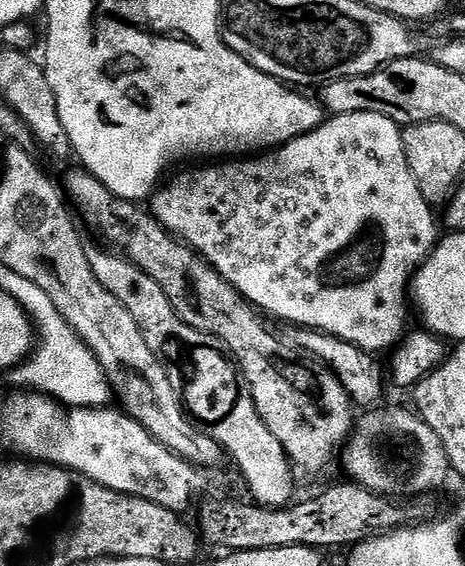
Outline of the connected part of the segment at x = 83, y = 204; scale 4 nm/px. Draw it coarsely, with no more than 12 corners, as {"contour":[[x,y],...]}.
{"contour":[[85,167],[64,193],[103,246],[220,339],[299,470],[347,440],[342,382],[191,245]]}

